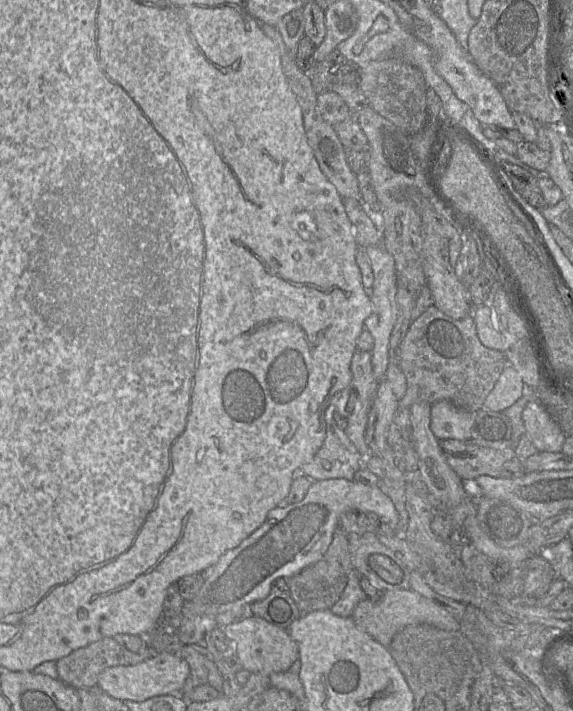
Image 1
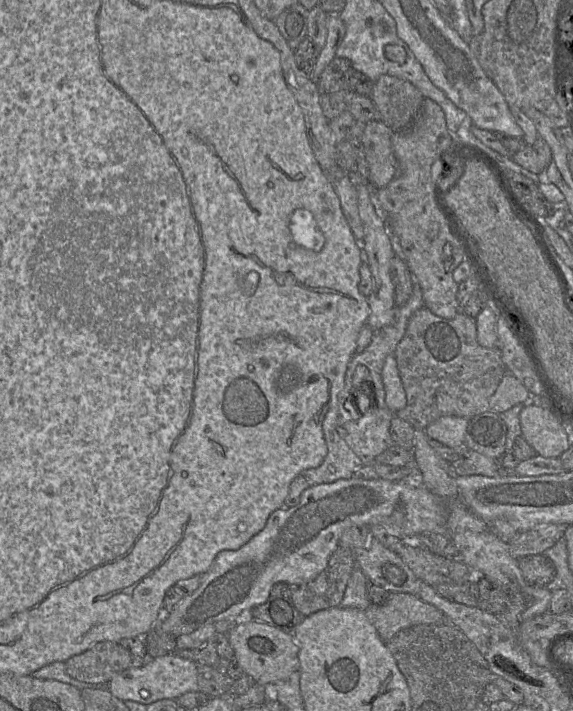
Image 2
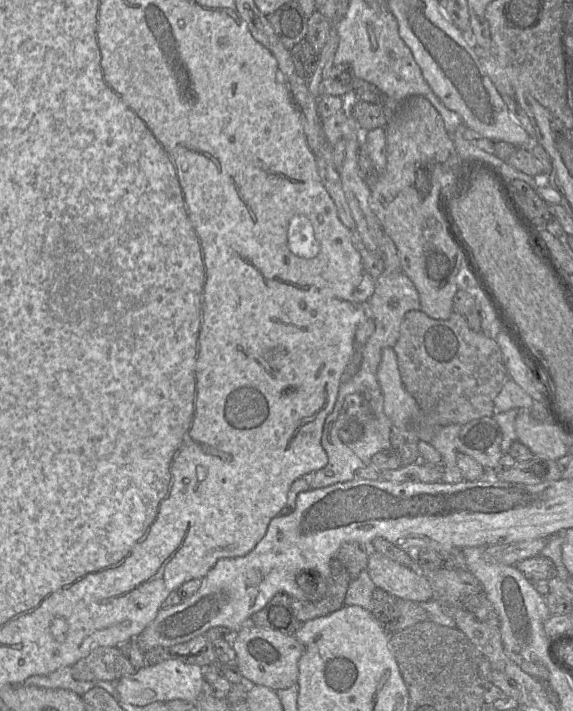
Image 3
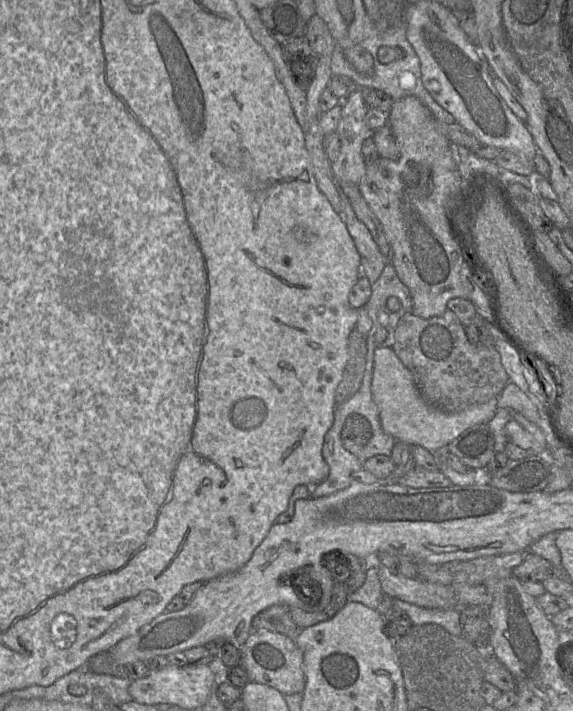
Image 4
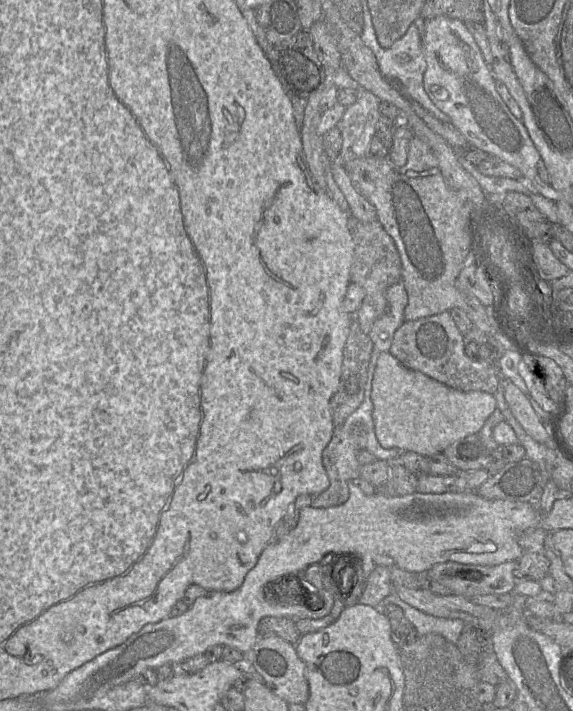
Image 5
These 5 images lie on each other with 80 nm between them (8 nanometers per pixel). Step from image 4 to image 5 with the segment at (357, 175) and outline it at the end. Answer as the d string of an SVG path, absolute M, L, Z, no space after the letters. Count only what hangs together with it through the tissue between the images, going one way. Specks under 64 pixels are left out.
M366 89L358 90L357 101L346 107L337 124L341 131L342 147L338 161L345 164L368 155L368 147L375 135L375 126L382 115L380 99Z

